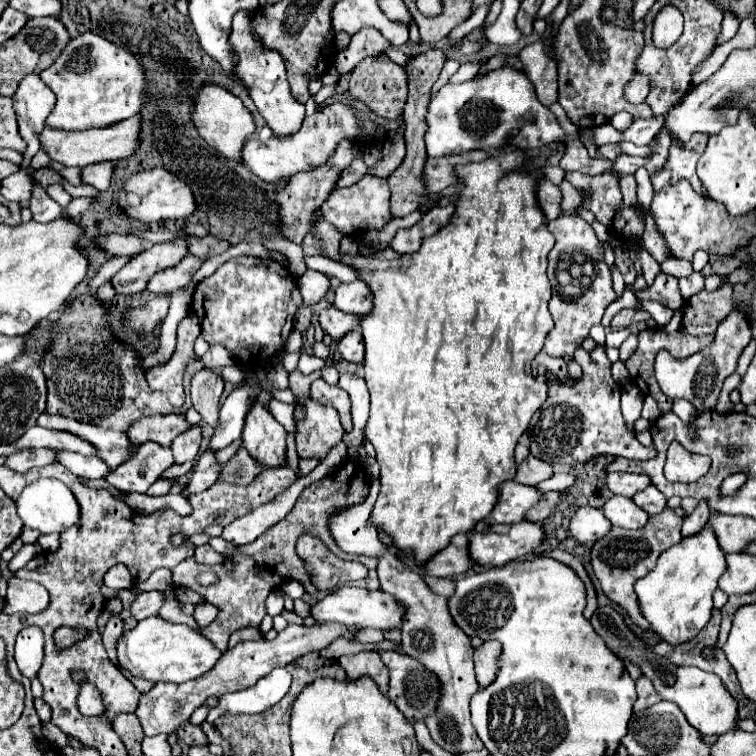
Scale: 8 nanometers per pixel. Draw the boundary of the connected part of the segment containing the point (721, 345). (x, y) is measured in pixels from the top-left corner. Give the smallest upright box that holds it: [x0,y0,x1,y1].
[655,304,751,408]

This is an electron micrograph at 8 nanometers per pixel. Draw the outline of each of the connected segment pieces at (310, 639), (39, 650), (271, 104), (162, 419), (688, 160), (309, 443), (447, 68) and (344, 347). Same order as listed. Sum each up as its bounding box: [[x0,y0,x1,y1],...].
[[137,622,359,736],[15,626,43,698],[229,12,305,136],[127,414,191,446],[651,136,709,194],[297,400,345,460],[431,60,460,98],[337,330,365,364]]

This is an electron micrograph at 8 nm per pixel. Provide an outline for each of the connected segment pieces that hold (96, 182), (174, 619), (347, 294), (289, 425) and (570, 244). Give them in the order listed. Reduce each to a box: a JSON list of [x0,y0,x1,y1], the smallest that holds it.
[[83,162,115,190],[159,589,199,629],[335,280,373,314],[269,400,295,436],[545,216,617,358]]

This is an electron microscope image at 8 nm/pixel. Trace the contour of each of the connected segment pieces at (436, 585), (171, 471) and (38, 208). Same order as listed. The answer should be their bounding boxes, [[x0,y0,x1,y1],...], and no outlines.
[[423,574,455,596],[161,462,195,480],[27,168,61,222]]

